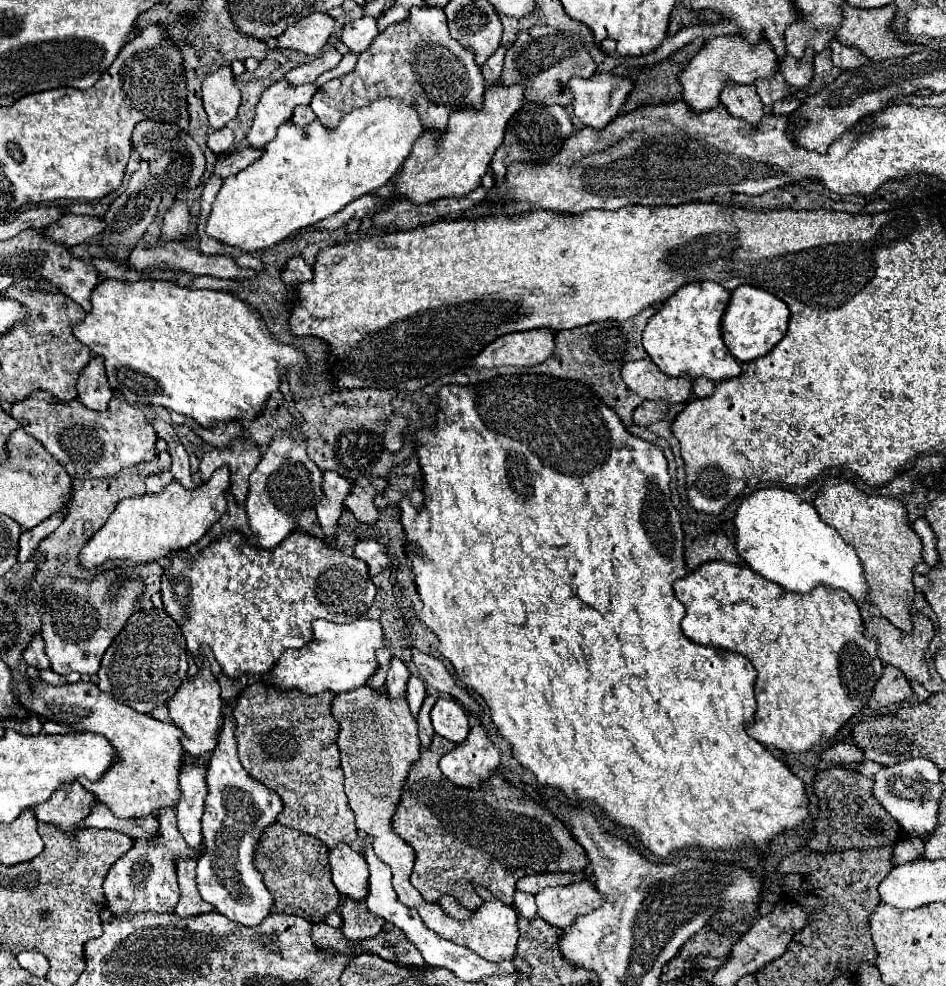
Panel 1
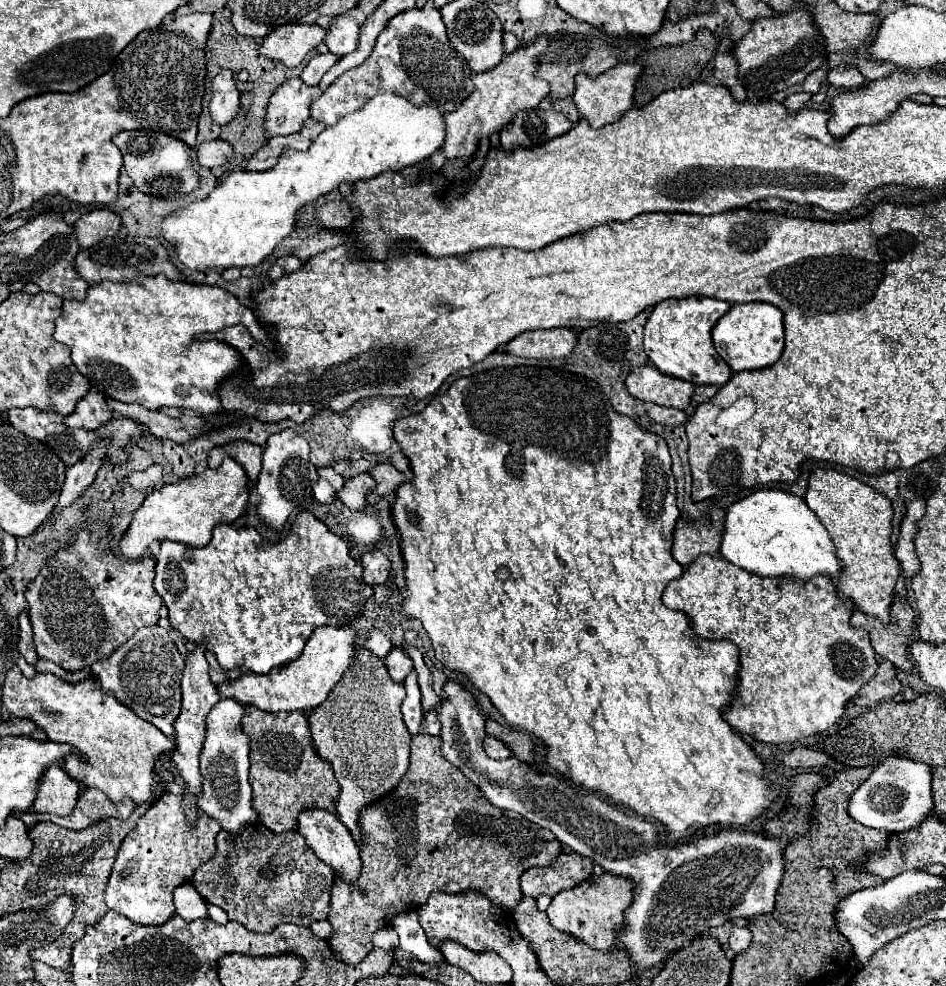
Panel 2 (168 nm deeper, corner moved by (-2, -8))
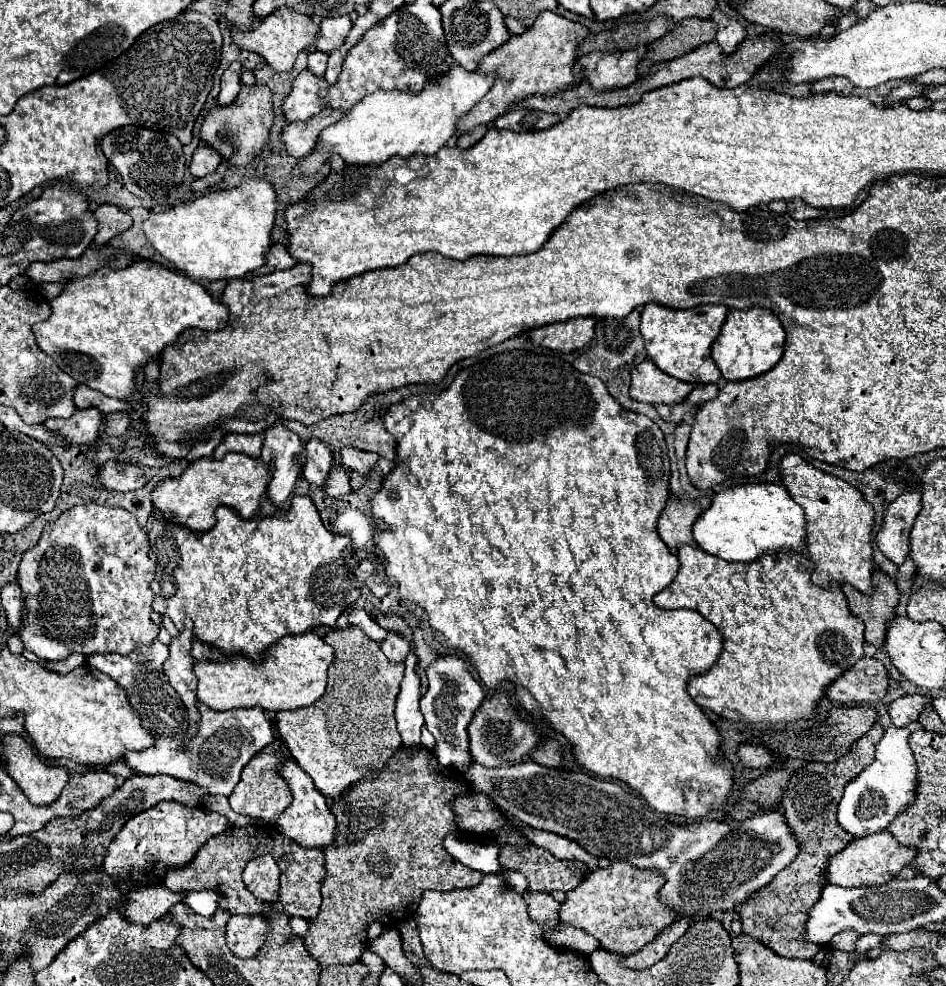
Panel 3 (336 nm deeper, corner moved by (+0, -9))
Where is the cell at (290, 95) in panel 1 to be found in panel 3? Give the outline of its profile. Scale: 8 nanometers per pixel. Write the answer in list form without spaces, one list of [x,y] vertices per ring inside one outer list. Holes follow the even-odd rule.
[[[302,71],[294,83],[292,83],[292,91],[288,93],[288,97],[284,99],[282,105],[282,113],[286,123],[296,123],[296,121],[310,121],[316,113],[320,113],[320,109],[324,107],[320,101],[320,91],[322,87],[326,87],[326,83],[322,83],[320,77],[312,75],[310,71]]]

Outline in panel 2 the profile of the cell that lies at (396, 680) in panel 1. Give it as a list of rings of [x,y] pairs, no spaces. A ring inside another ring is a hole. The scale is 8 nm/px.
[[[394,646],[394,648],[388,652],[388,656],[384,658],[384,664],[386,664],[392,680],[398,680],[398,682],[402,682],[402,680],[408,676],[408,672],[412,670],[412,660],[410,660],[410,656],[408,656],[402,648],[398,648],[398,646]]]

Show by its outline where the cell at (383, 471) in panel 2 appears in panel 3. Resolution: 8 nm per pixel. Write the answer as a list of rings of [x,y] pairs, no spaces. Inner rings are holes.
[[[346,447],[342,451],[342,463],[352,471],[350,473],[350,485],[354,491],[360,491],[368,479],[368,473],[374,471],[380,455],[370,451],[358,451],[354,447]]]

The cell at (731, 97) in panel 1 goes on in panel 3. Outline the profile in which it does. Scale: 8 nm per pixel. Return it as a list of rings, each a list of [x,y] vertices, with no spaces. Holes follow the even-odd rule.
[[[714,9],[712,19],[718,25],[716,43],[724,49],[724,53],[734,53],[736,45],[740,45],[740,41],[744,41],[744,37],[746,37],[744,27],[738,21],[734,21],[728,15],[724,15],[720,9]]]

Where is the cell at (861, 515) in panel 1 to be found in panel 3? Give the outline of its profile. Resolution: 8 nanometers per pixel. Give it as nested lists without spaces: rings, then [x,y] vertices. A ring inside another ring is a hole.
[[[786,455],[780,463],[780,471],[784,487],[788,489],[792,499],[802,505],[806,513],[808,551],[810,559],[816,565],[812,581],[820,587],[826,587],[832,581],[840,585],[850,583],[860,593],[872,595],[872,573],[876,569],[874,549],[870,543],[870,533],[876,515],[872,505],[864,501],[864,495],[856,487],[812,467],[800,455]]]

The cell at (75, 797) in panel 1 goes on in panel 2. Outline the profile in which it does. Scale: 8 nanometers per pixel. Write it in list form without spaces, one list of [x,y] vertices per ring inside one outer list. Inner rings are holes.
[[[52,764],[44,770],[38,782],[34,810],[68,816],[74,808],[74,800],[78,800],[78,792],[80,784],[64,768]]]

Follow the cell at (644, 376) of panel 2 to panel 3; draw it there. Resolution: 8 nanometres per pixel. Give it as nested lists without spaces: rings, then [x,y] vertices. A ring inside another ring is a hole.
[[[642,361],[636,365],[630,373],[630,397],[644,403],[664,403],[664,405],[676,405],[682,403],[688,393],[694,389],[692,383],[678,381],[666,373],[662,373],[652,361]]]

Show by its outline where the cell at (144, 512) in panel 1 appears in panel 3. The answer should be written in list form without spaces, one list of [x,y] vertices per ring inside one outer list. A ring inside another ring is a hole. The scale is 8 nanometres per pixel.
[[[228,453],[222,461],[198,459],[180,477],[160,481],[154,487],[154,515],[194,533],[204,533],[214,527],[214,511],[218,505],[232,507],[242,519],[250,519],[258,513],[260,497],[266,491],[268,479],[270,469],[260,459],[252,459],[240,453]]]

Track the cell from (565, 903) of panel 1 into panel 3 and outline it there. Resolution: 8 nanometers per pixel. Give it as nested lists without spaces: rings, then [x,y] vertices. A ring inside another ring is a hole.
[[[616,861],[610,867],[592,871],[576,889],[566,893],[566,901],[560,903],[560,921],[590,933],[598,939],[600,947],[610,953],[636,953],[676,917],[672,909],[666,909],[658,901],[662,885],[664,877],[660,877],[660,873],[636,869],[626,861]]]

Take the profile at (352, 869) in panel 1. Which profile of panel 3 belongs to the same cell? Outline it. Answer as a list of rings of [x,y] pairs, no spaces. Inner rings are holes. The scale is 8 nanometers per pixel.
[[[286,761],[284,767],[280,767],[280,775],[286,779],[286,783],[292,789],[292,803],[290,807],[280,815],[280,821],[276,821],[278,829],[294,839],[298,845],[302,847],[318,847],[318,849],[326,849],[328,845],[332,845],[334,837],[336,837],[336,817],[330,811],[330,805],[326,801],[326,797],[314,787],[314,781],[294,763],[294,761]]]

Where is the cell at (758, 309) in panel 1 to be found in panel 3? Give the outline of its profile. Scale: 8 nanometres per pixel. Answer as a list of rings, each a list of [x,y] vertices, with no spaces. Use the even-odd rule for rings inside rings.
[[[748,307],[738,311],[728,311],[726,321],[720,329],[720,335],[712,343],[712,357],[728,381],[742,381],[770,371],[782,357],[782,347],[786,341],[786,333],[782,329],[780,319],[764,307]]]

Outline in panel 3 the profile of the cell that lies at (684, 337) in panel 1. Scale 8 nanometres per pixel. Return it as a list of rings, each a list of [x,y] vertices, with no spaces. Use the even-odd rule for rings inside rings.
[[[648,303],[642,311],[642,323],[640,331],[644,337],[644,345],[648,351],[648,357],[654,361],[654,365],[664,371],[670,377],[676,377],[680,381],[688,383],[718,383],[722,373],[718,371],[712,355],[710,345],[720,333],[720,327],[726,319],[728,307],[724,305],[698,305],[692,309],[670,309],[656,303]]]

